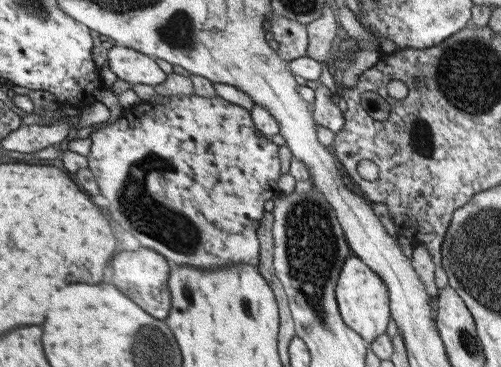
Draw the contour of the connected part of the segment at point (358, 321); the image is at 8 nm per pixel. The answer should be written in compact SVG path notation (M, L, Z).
M351 256L346 259L343 266L342 279L337 279L338 299L337 306L340 308L345 323L348 324L358 335L368 343L373 343L379 335L382 335L390 321L388 311L388 290L385 280L377 272L368 267L358 257Z

